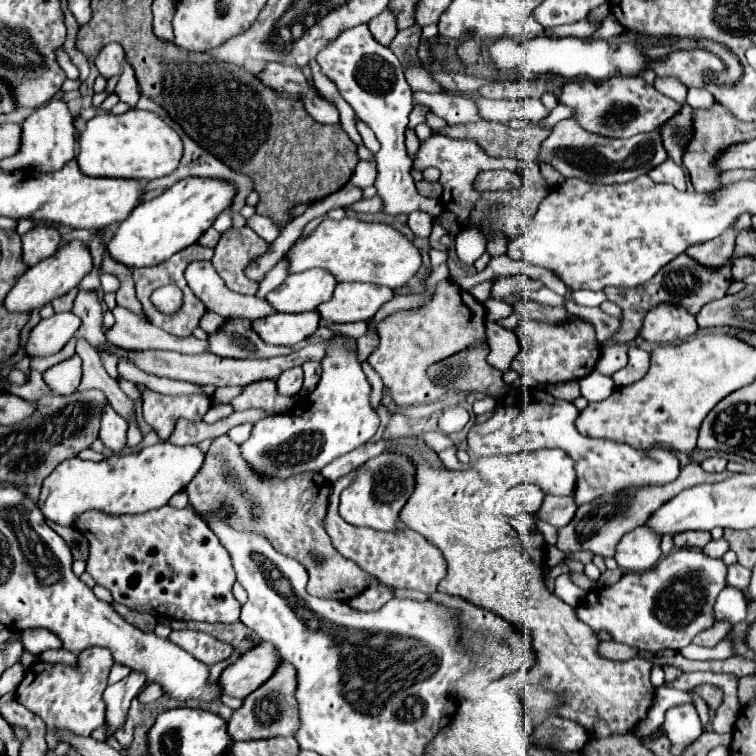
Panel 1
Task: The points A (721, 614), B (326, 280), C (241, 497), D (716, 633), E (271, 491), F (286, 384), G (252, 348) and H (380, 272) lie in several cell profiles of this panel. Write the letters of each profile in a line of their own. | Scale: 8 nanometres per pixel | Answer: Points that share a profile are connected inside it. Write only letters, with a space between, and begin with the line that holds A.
A
B
C E
D
F
G
H

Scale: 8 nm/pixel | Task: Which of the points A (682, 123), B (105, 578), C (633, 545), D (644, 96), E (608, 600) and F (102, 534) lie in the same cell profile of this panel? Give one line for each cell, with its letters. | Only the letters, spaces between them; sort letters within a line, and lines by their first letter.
A
B F
C
D
E

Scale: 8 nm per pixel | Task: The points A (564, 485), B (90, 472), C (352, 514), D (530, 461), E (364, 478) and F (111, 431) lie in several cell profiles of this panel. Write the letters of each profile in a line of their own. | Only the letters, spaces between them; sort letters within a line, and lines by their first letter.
A D
B
C E
F

